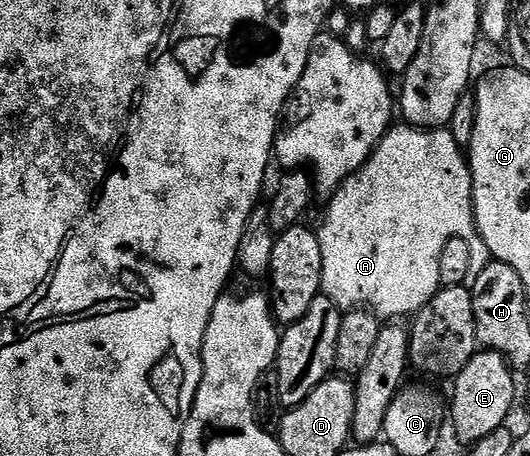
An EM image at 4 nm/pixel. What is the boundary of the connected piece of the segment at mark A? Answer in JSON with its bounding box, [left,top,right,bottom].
[317,123,476,318]

